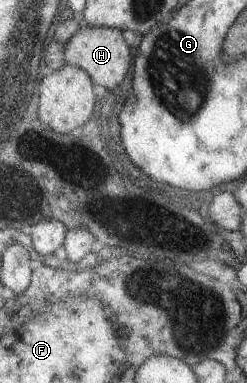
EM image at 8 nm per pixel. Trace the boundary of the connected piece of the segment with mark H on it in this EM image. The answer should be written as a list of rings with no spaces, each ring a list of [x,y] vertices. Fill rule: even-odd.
[[[66,18],[56,25],[54,41],[63,44],[65,64],[85,71],[93,85],[100,85],[106,90],[116,89],[127,78],[131,69],[132,51],[126,47],[122,31],[114,28],[79,24],[76,19]]]

